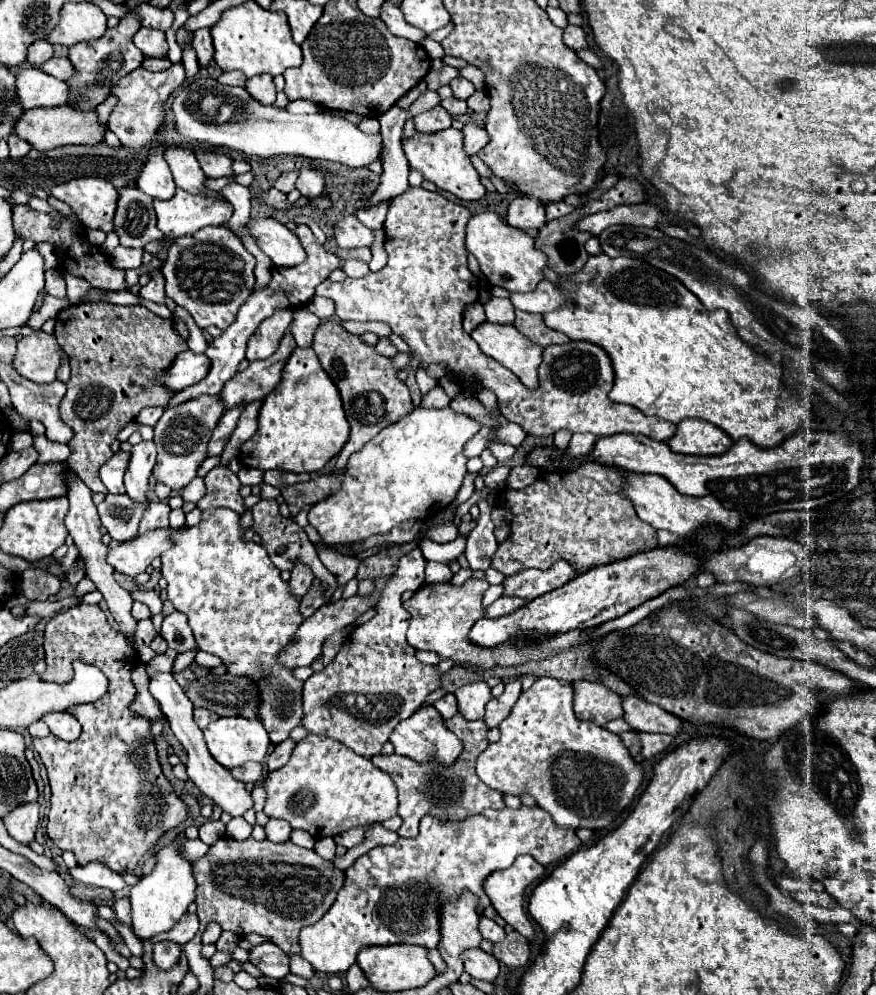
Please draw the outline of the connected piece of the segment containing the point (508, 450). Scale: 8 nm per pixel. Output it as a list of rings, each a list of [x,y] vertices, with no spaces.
[[[493,428],[493,432],[491,432],[491,438],[489,438],[489,442],[487,442],[487,448],[493,452],[493,456],[497,458],[497,462],[499,464],[505,464],[513,454],[515,454],[515,448],[511,446],[511,444],[503,444],[503,442],[497,442],[495,440],[495,428]]]

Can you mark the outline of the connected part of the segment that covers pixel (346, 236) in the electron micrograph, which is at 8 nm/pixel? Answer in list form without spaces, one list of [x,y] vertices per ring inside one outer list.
[[[345,216],[335,226],[335,242],[339,248],[359,248],[373,244],[373,232],[363,226],[357,216]]]

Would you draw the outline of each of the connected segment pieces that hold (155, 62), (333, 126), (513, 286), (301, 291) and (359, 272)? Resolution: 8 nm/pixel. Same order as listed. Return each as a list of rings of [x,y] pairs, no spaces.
[[[145,58],[143,60],[143,68],[149,70],[149,72],[159,72],[159,70],[165,70],[169,68],[169,58]]]
[[[207,78],[207,82],[203,80],[195,80],[195,86],[207,86],[207,88],[215,88],[219,92],[225,92],[231,98],[245,98],[239,100],[239,108],[243,112],[243,120],[239,122],[225,122],[225,124],[215,124],[215,122],[199,122],[195,120],[187,110],[185,110],[185,102],[189,98],[189,86],[185,90],[179,90],[179,94],[175,96],[173,104],[171,104],[171,112],[175,116],[175,132],[183,138],[195,140],[199,144],[211,144],[211,146],[223,146],[223,148],[231,148],[231,150],[239,150],[245,152],[249,156],[281,156],[281,154],[289,154],[289,156],[307,156],[307,158],[325,158],[325,160],[333,160],[333,162],[341,162],[347,166],[367,166],[373,160],[379,160],[379,150],[381,150],[381,134],[373,134],[367,136],[363,134],[355,124],[339,118],[339,116],[331,116],[331,114],[311,114],[311,116],[293,116],[287,110],[275,108],[275,106],[263,106],[257,104],[247,92],[245,88],[231,88],[231,86],[221,86],[217,84],[217,80]]]
[[[483,212],[473,216],[465,228],[465,248],[479,260],[481,272],[487,276],[491,286],[501,286],[509,292],[529,292],[533,290],[543,274],[541,270],[547,266],[545,254],[535,250],[533,238],[523,234],[517,228],[511,228],[499,220],[495,212]]]
[[[301,224],[301,226],[295,230],[295,234],[299,236],[301,244],[305,246],[307,260],[305,260],[303,264],[293,266],[293,268],[277,268],[277,266],[273,268],[273,272],[271,272],[271,282],[269,282],[261,292],[249,296],[249,300],[239,308],[237,320],[223,332],[221,338],[215,338],[215,340],[209,344],[209,348],[205,350],[205,356],[211,360],[211,366],[209,366],[207,376],[205,376],[201,382],[193,384],[193,386],[189,386],[189,388],[185,388],[185,390],[181,390],[181,392],[175,392],[173,398],[169,400],[167,408],[175,408],[175,406],[179,406],[179,404],[183,404],[183,402],[195,400],[195,398],[205,396],[205,394],[207,394],[207,396],[217,396],[217,394],[223,390],[225,382],[231,380],[231,378],[237,374],[237,364],[245,358],[247,338],[255,332],[257,324],[259,324],[261,320],[265,320],[267,316],[271,316],[273,310],[277,310],[277,308],[299,308],[299,306],[305,306],[305,304],[311,300],[311,296],[315,294],[315,288],[317,288],[335,268],[341,266],[341,258],[337,258],[333,252],[327,252],[323,246],[319,246],[319,244],[315,242],[315,236],[313,236],[313,232],[309,230],[309,226]]]
[[[345,260],[343,262],[343,270],[349,278],[359,278],[365,276],[369,272],[369,266],[365,262],[357,262],[357,260]]]

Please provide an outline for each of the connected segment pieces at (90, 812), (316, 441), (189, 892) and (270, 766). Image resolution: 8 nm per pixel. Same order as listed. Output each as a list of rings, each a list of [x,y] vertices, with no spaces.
[[[81,602],[65,612],[55,614],[47,622],[45,628],[47,670],[41,674],[41,678],[49,682],[69,682],[73,678],[71,664],[75,660],[97,666],[109,678],[109,692],[93,704],[83,704],[69,710],[75,718],[79,718],[83,726],[79,740],[66,742],[53,734],[41,739],[32,738],[33,748],[37,750],[47,768],[51,786],[47,834],[61,850],[73,850],[79,866],[91,860],[103,860],[109,868],[113,868],[119,874],[133,872],[143,854],[151,850],[167,830],[175,828],[179,822],[185,820],[187,806],[179,800],[179,796],[173,792],[171,784],[161,772],[161,766],[157,762],[157,750],[149,734],[151,728],[149,720],[133,716],[129,712],[129,704],[137,694],[131,682],[131,668],[133,664],[139,664],[139,654],[133,652],[129,644],[125,644],[125,636],[121,636],[121,632],[115,632],[109,626],[107,616],[99,606],[89,606]]]
[[[295,348],[285,362],[281,382],[263,400],[259,410],[257,432],[241,444],[239,460],[243,466],[257,470],[317,472],[337,456],[349,438],[349,424],[341,406],[337,386],[325,376],[311,348]]]
[[[179,832],[171,844],[153,852],[155,868],[149,876],[141,876],[139,882],[131,888],[131,908],[133,908],[133,932],[137,938],[145,940],[159,932],[167,932],[173,924],[187,912],[187,906],[195,900],[195,878],[193,864],[181,856],[181,848],[185,842],[185,832]]]
[[[287,738],[287,740],[283,740],[279,746],[275,746],[275,750],[267,756],[267,762],[265,762],[267,770],[277,770],[277,768],[285,766],[285,762],[289,760],[289,756],[291,756],[293,748],[295,748],[295,742],[293,742],[293,740],[289,740],[289,738]]]

